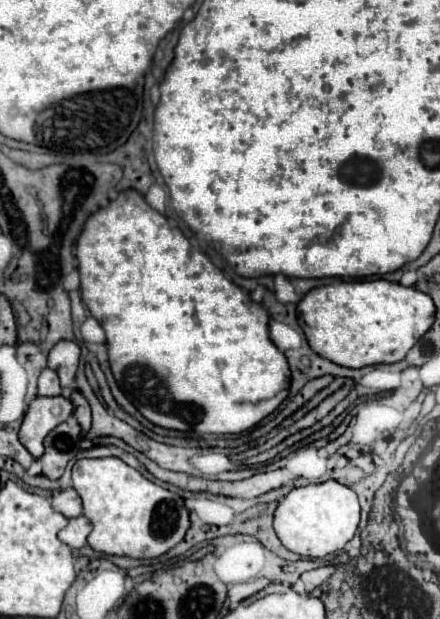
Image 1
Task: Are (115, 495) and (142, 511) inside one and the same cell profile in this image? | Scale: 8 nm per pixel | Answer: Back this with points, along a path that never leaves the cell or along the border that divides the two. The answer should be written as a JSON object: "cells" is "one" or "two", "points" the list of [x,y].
{"cells":"one","points":[[131,498]]}

